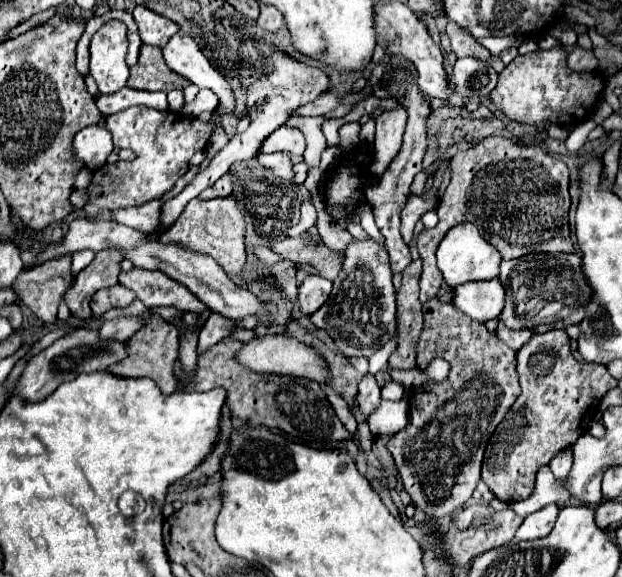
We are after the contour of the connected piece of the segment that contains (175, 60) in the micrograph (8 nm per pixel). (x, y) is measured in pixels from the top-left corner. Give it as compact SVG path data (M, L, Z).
M184 32L174 34L162 52L164 52L166 66L172 72L184 76L198 88L210 88L218 96L220 108L226 114L234 114L236 98L232 86L216 68L212 68L212 64L208 62L208 58L198 48L192 36L186 36Z

